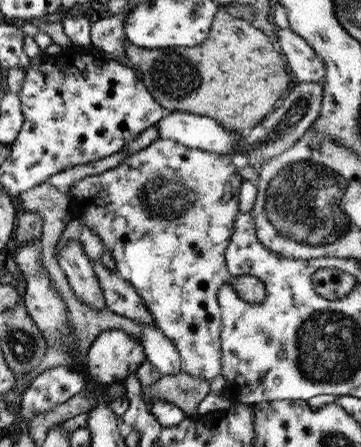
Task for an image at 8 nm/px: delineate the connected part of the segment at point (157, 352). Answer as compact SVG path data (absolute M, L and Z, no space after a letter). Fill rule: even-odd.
M140 324L140 327L142 327L141 344L148 362L152 363L161 375L181 377L183 373L180 358L172 342L157 327L150 328L144 324Z

